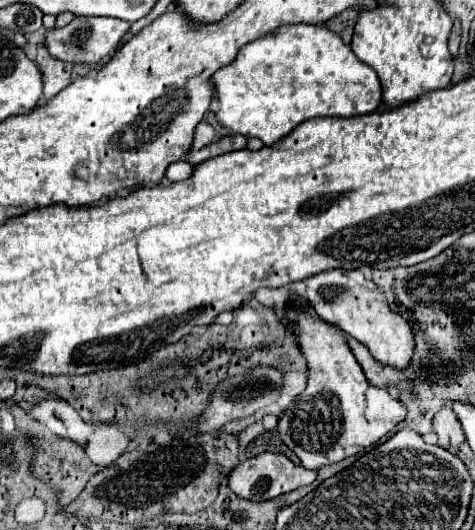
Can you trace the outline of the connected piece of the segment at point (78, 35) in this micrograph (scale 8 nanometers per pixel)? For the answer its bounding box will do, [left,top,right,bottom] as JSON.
[46,17,130,63]

